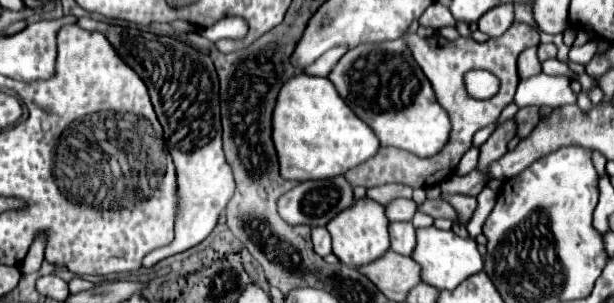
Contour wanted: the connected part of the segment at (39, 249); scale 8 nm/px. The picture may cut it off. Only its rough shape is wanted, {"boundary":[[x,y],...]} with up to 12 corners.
{"boundary":[[33,242],[23,264],[23,274],[37,272],[43,262],[45,242]]}

